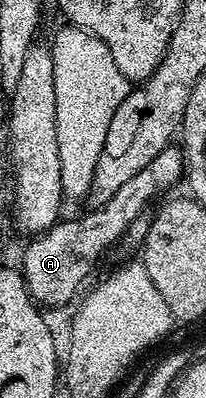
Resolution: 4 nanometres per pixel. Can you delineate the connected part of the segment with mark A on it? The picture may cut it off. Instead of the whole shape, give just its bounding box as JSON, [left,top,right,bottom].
[20,146,184,308]

